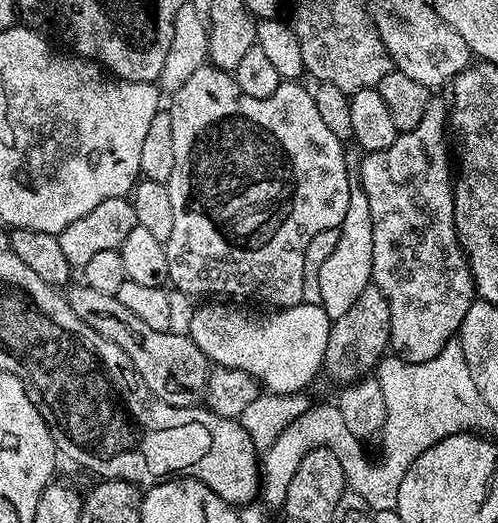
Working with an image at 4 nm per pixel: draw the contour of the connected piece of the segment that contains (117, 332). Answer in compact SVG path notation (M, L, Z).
M77 284L72 291L67 291L66 297L78 320L90 324L94 332L118 344L118 348L130 356L134 368L154 396L171 406L195 406L203 399L210 363L191 336L157 332L138 320L138 316L126 309L115 294L98 292L83 284Z

